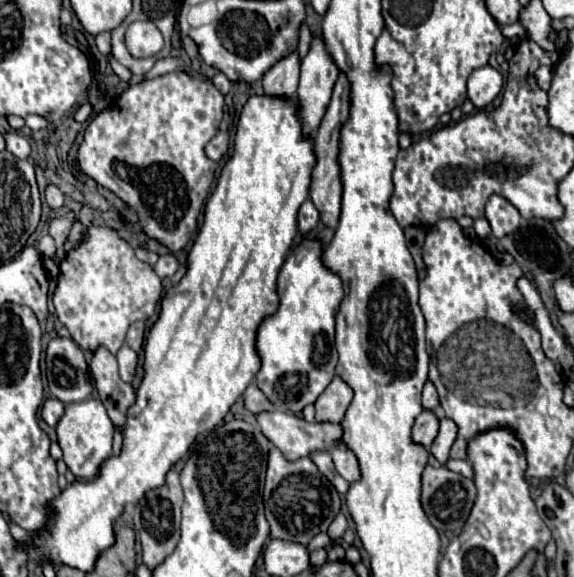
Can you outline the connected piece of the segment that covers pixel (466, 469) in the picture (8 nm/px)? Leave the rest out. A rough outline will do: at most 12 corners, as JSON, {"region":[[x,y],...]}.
{"region":[[449,458],[445,466],[466,478],[474,476],[467,460]]}

